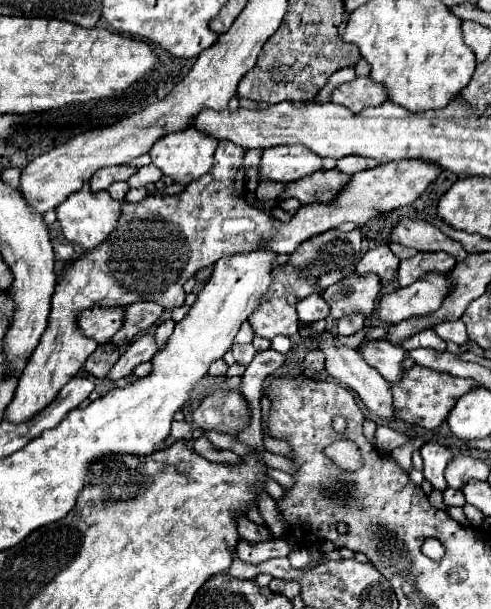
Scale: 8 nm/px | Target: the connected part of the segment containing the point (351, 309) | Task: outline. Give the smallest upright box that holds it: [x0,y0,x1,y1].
[323,275,383,319]

